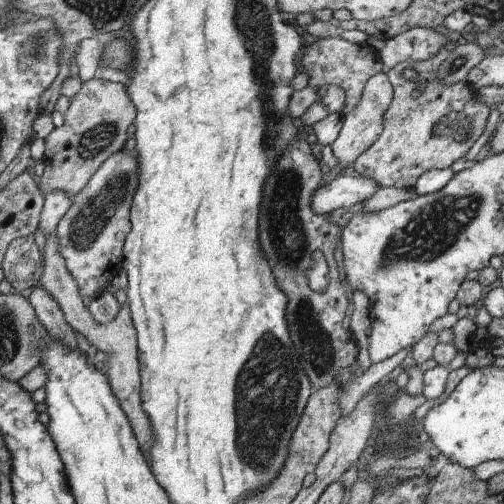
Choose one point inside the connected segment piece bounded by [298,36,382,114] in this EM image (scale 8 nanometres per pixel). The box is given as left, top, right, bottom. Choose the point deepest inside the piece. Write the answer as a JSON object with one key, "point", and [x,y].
{"point":[328,61]}

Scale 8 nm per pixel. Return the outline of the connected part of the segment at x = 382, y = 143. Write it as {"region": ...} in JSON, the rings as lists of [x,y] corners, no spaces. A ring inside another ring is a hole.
{"region":[[[442,48],[434,57],[413,63],[408,67],[416,72],[415,81],[405,81],[401,76],[401,71],[405,67],[403,64],[396,64],[386,70],[387,78],[392,86],[392,97],[383,115],[381,134],[367,150],[364,150],[352,164],[354,172],[359,177],[370,179],[379,187],[394,186],[395,188],[411,188],[415,180],[431,168],[447,168],[452,162],[465,155],[470,146],[477,140],[483,132],[489,107],[474,100],[470,86],[464,81],[453,83],[452,85],[439,85],[433,81],[433,72],[445,57],[448,56],[449,49]],[[413,89],[417,89],[420,94],[414,97]]]}

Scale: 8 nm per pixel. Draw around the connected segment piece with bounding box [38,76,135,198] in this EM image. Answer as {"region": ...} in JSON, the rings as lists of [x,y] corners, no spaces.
{"region":[[[97,76],[82,82],[68,102],[67,110],[62,115],[63,124],[53,127],[43,139],[44,168],[38,183],[43,196],[51,190],[61,189],[72,198],[85,186],[99,165],[123,147],[127,128],[135,118],[135,108],[124,86]]]}

